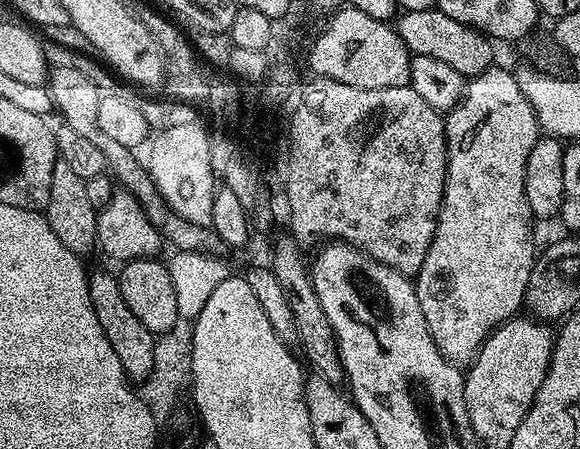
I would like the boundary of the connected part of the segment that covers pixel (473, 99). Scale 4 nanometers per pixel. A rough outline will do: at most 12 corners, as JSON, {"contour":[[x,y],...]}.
{"contour":[[515,72],[447,110],[448,170],[414,284],[468,363],[536,265],[524,168],[542,130]]}

